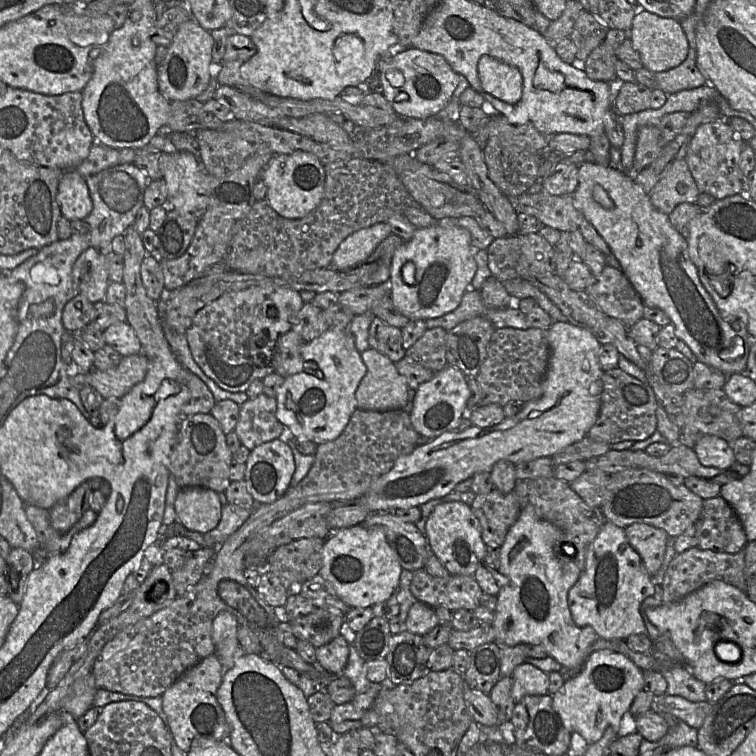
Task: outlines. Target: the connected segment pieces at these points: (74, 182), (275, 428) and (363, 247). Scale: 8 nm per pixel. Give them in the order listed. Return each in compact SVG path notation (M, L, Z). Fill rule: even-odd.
M66 169L59 181L57 201L62 215L71 220L85 220L93 209L89 188L84 177Z
M261 393L239 405L239 410L239 420L234 432L249 450L279 439L284 425L276 417L276 398Z
M387 222L376 223L352 233L335 251L329 268L350 270L358 266L391 234L392 228Z

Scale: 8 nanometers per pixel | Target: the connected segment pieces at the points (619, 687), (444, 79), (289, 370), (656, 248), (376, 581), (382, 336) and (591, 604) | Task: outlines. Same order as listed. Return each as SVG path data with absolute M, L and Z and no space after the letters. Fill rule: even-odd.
M607 649L592 651L577 675L552 695L553 708L567 730L579 733L587 744L592 744L608 727L618 732L623 715L643 685L643 671L627 657Z
M406 47L394 56L384 56L378 62L376 72L380 75L382 95L401 117L425 120L443 110L451 101L460 75L439 54Z
M293 328L278 338L274 351L274 367L279 375L285 378L305 370L300 353L300 346L304 343Z
M587 160L579 164L578 186L572 194L575 206L582 212L610 247L619 262L620 269L645 305L664 311L675 328L675 334L695 354L697 360L726 376L742 374L747 365L750 347L755 339L746 330L736 331L726 322L705 287L696 266L688 256L687 240L671 225L669 215L656 209L643 188L621 169ZM611 199L613 207L606 208Z
M354 525L334 530L325 539L319 574L332 584L340 599L350 608L365 608L388 600L396 592L402 570L380 527Z
M378 316L373 317L370 326L369 344L394 363L407 355L403 346L402 328L392 326Z
M606 521L589 546L585 566L577 583L568 592L568 607L573 622L579 627L590 626L599 638L626 640L634 634L646 634L642 613L643 601L653 596L655 585L639 554L629 544L623 528Z

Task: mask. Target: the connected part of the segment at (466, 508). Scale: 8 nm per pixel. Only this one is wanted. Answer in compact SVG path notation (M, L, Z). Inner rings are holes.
M457 500L436 505L427 518L425 531L430 550L451 575L474 575L484 560L487 545L482 539L481 524L470 505Z

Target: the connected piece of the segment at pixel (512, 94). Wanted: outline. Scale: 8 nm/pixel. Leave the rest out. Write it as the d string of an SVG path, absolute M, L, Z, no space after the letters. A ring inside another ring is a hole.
M483 55L478 61L478 74L483 89L495 98L509 104L520 101L523 78L515 66Z

